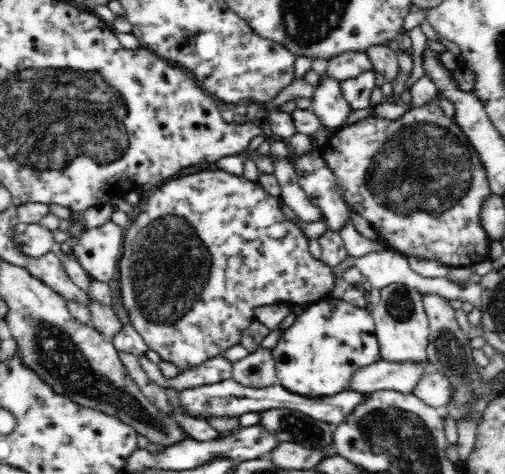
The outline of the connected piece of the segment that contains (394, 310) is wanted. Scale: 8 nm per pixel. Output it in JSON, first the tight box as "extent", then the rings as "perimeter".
{"extent":[370,284,429,363],"perimeter":[[[388,284],[380,289],[379,302],[370,313],[374,318],[375,332],[380,346],[380,358],[393,363],[425,361],[429,325],[423,306],[422,293],[406,284]]]}

